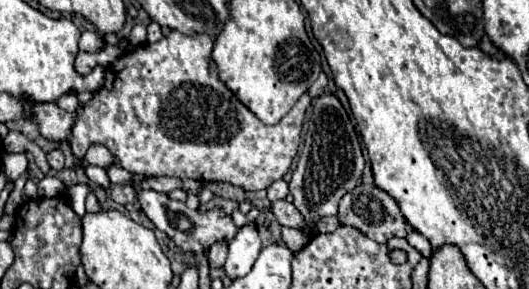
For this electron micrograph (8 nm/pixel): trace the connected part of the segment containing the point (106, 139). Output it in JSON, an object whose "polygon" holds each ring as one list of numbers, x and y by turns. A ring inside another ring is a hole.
{"polygon":[[171,31,157,43,147,43,131,53,123,53,113,67,105,69,103,87,83,109,77,111,77,117,73,119,69,139,73,155,81,159,89,145,99,143,105,145,117,163,133,175,225,181,245,191,261,191,273,181,283,179,301,143,301,127,305,111,311,105,311,95,301,95,301,99,277,125,265,125,219,79,211,53,213,41,207,35,187,37,179,31]]}

